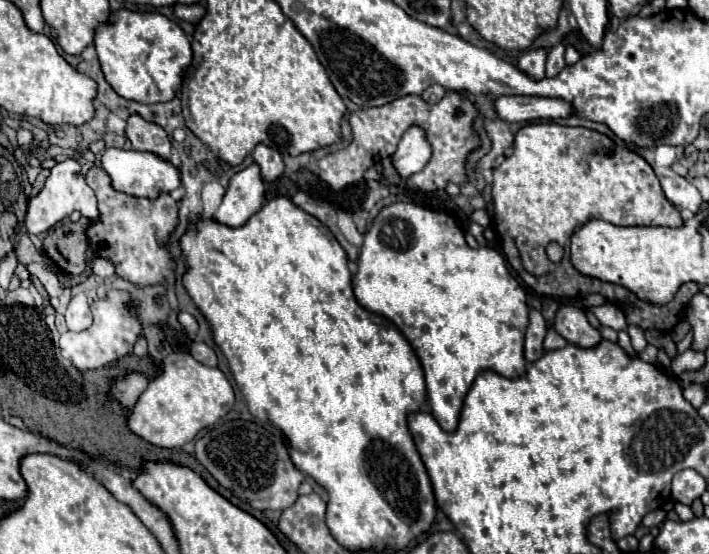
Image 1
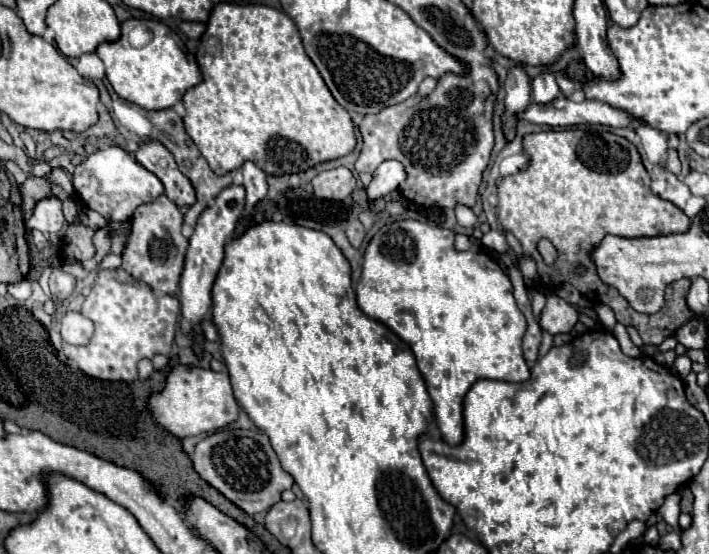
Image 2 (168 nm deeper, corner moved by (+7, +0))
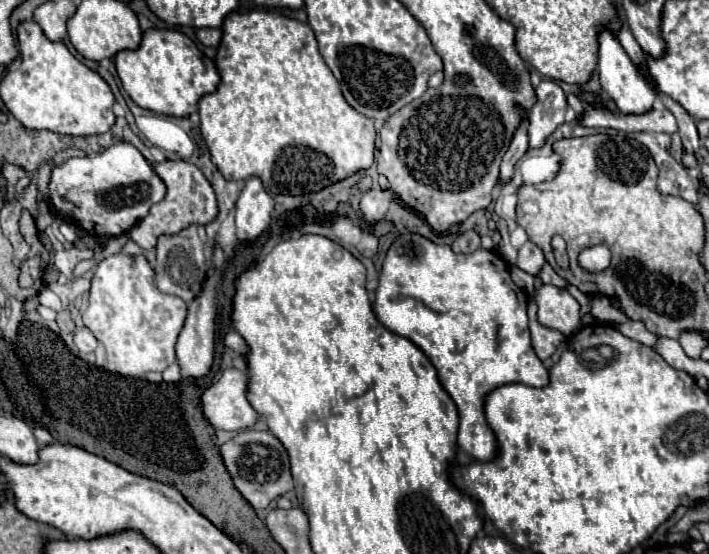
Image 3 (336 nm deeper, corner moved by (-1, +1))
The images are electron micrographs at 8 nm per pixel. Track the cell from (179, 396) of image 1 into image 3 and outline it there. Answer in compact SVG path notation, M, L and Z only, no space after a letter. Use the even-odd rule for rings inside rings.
M227 369L203 393L203 411L215 429L243 431L257 423L259 415L247 399L247 379L247 373Z

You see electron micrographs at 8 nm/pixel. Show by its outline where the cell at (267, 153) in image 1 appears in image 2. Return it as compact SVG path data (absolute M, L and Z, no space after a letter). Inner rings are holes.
M253 162L243 164L243 186L247 190L247 204L257 204L267 196L267 174Z

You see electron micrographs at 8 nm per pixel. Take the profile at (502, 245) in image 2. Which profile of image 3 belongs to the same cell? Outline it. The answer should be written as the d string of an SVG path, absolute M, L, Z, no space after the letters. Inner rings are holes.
M529 303L527 307L527 315L529 315L529 329L531 329L531 341L533 341L533 349L537 353L537 357L541 361L549 359L555 349L559 347L559 343L565 339L565 335L561 331L555 331L555 329L549 329L549 327L543 327L541 323L537 323L537 317L535 317L535 303Z

